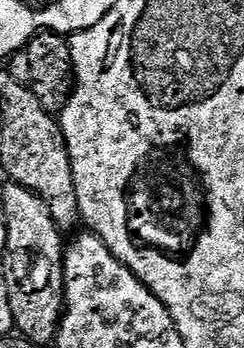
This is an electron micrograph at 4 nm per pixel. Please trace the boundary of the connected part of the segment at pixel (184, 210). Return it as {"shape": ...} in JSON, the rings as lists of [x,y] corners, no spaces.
{"shape":[[[176,137],[176,141],[164,141],[164,145],[148,145],[148,153],[136,161],[132,177],[124,181],[124,233],[128,233],[128,245],[136,253],[156,253],[168,265],[188,265],[196,257],[200,241],[212,237],[212,185],[208,185],[208,173],[196,165],[188,137]]]}

